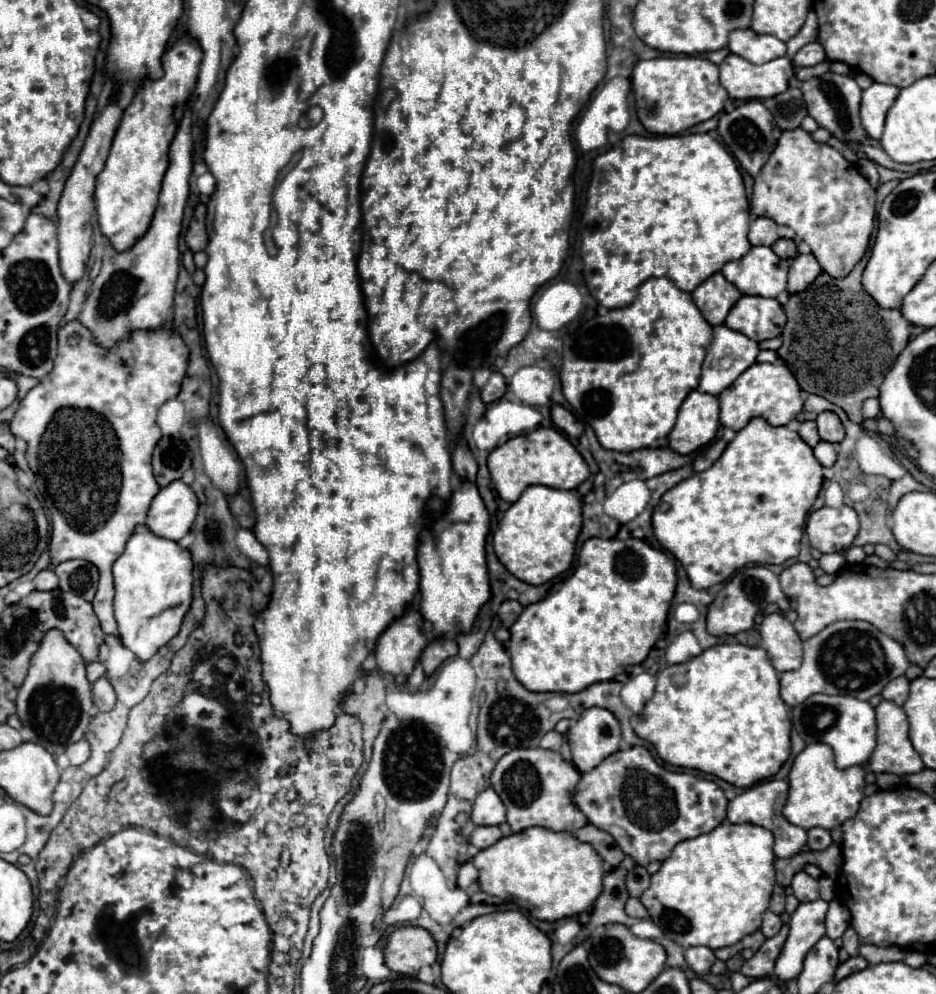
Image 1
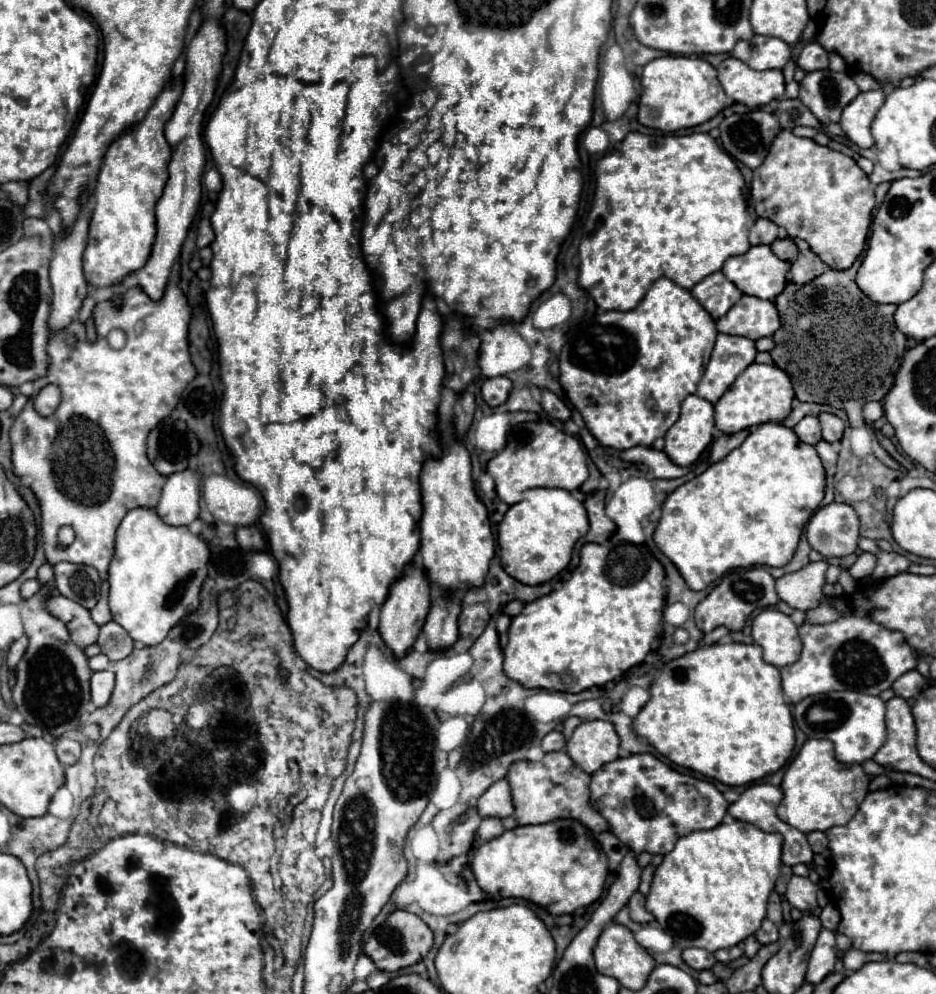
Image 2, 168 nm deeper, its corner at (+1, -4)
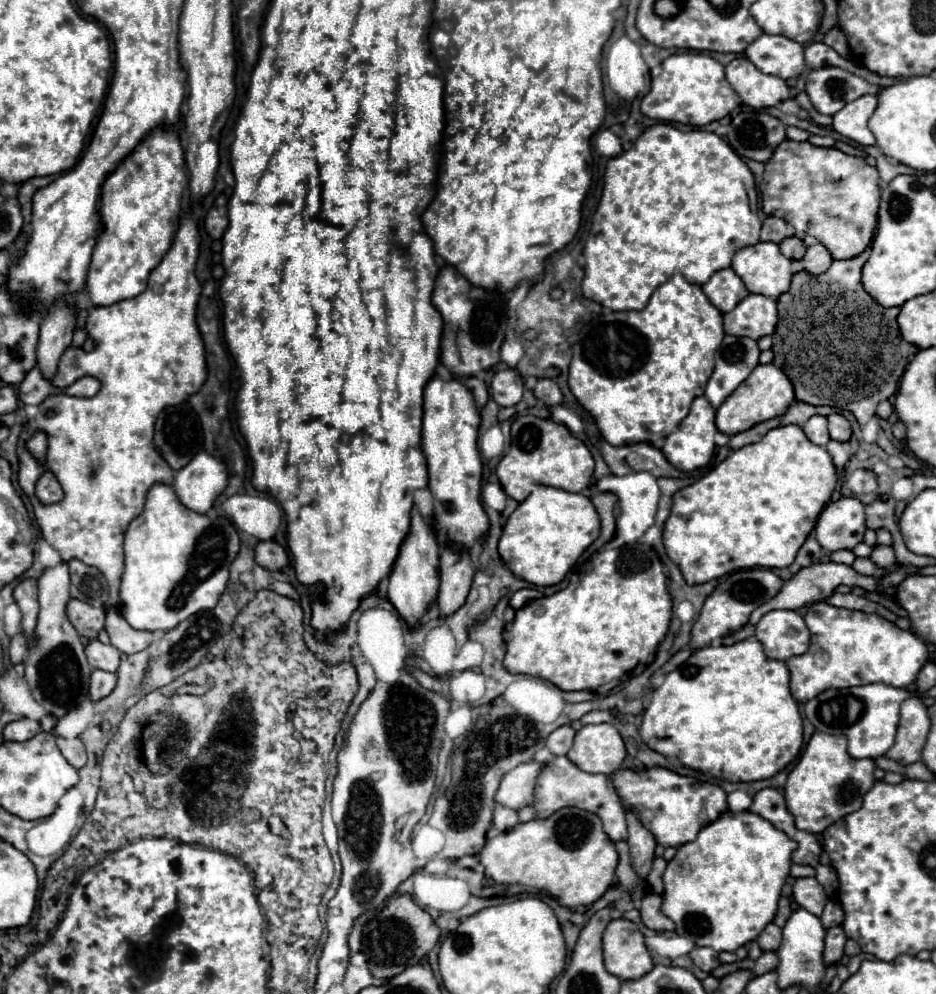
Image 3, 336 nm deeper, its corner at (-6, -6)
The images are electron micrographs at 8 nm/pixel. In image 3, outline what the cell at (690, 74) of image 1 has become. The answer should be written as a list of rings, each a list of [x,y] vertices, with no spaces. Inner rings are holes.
[[[684,52],[672,54],[662,62],[662,74],[652,78],[652,88],[642,98],[640,110],[654,120],[704,126],[728,116],[738,104],[740,98],[728,84],[720,62],[716,62],[709,52]]]

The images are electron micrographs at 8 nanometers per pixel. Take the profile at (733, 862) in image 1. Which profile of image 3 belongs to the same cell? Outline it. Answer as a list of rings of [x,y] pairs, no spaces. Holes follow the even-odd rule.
[[[726,810],[716,822],[702,828],[696,840],[680,846],[676,856],[668,862],[664,872],[662,912],[676,924],[676,934],[692,940],[696,946],[708,946],[716,952],[734,952],[746,942],[756,940],[766,924],[774,920],[776,904],[788,878],[794,850],[796,842],[758,814],[750,810]]]

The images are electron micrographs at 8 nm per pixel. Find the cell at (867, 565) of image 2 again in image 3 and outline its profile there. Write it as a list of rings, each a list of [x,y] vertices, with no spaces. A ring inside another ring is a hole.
[[[874,546],[872,550],[872,556],[870,556],[878,566],[886,568],[886,570],[892,570],[896,566],[896,556],[894,556],[894,550],[890,546]]]

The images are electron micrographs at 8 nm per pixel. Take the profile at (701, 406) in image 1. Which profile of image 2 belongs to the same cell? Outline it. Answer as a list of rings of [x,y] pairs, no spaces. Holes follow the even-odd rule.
[[[695,394],[687,396],[679,420],[665,434],[663,450],[677,466],[689,466],[711,444],[713,428],[713,404]]]

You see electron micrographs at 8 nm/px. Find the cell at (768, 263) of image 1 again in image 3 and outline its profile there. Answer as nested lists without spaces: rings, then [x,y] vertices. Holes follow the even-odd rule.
[[[758,242],[734,254],[732,270],[744,280],[748,292],[776,300],[790,288],[792,276],[801,267],[799,260],[786,258],[778,244]]]

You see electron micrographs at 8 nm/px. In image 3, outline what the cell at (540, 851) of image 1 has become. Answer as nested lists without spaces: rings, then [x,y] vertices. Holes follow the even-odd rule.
[[[560,808],[560,812],[552,814],[550,818],[534,818],[530,822],[522,822],[516,828],[488,840],[480,852],[480,864],[484,866],[486,876],[496,884],[520,884],[528,894],[554,896],[562,906],[574,910],[576,906],[590,906],[614,884],[618,852],[614,842],[602,830],[602,820],[594,812],[580,808]]]

